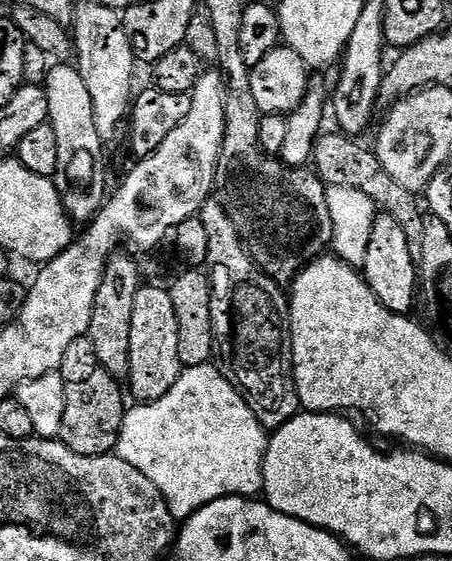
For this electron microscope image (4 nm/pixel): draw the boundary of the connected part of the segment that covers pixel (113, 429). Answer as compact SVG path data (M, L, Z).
M94 367L87 377L82 377L79 381L71 380L67 384L64 395L64 423L58 437L69 449L76 451L76 455L105 457L117 450L118 436L128 408L123 386L121 389L118 385L121 384L116 378L101 367Z

